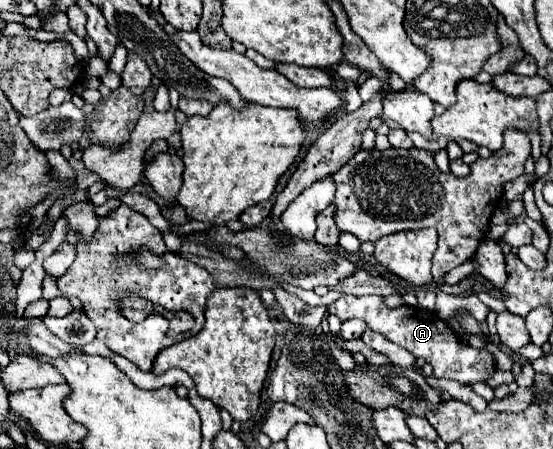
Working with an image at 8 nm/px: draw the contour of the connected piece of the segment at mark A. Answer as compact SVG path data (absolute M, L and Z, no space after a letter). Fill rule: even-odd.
M341 296L337 302L333 302L327 308L329 314L337 318L361 318L367 322L369 328L381 332L387 340L395 342L397 346L407 348L415 358L423 358L433 366L435 378L449 378L457 380L461 384L475 384L485 382L495 374L495 360L487 350L475 350L467 344L463 344L449 324L445 324L441 318L437 318L435 312L425 312L417 306L399 306L399 308L387 308L383 304L381 296Z

